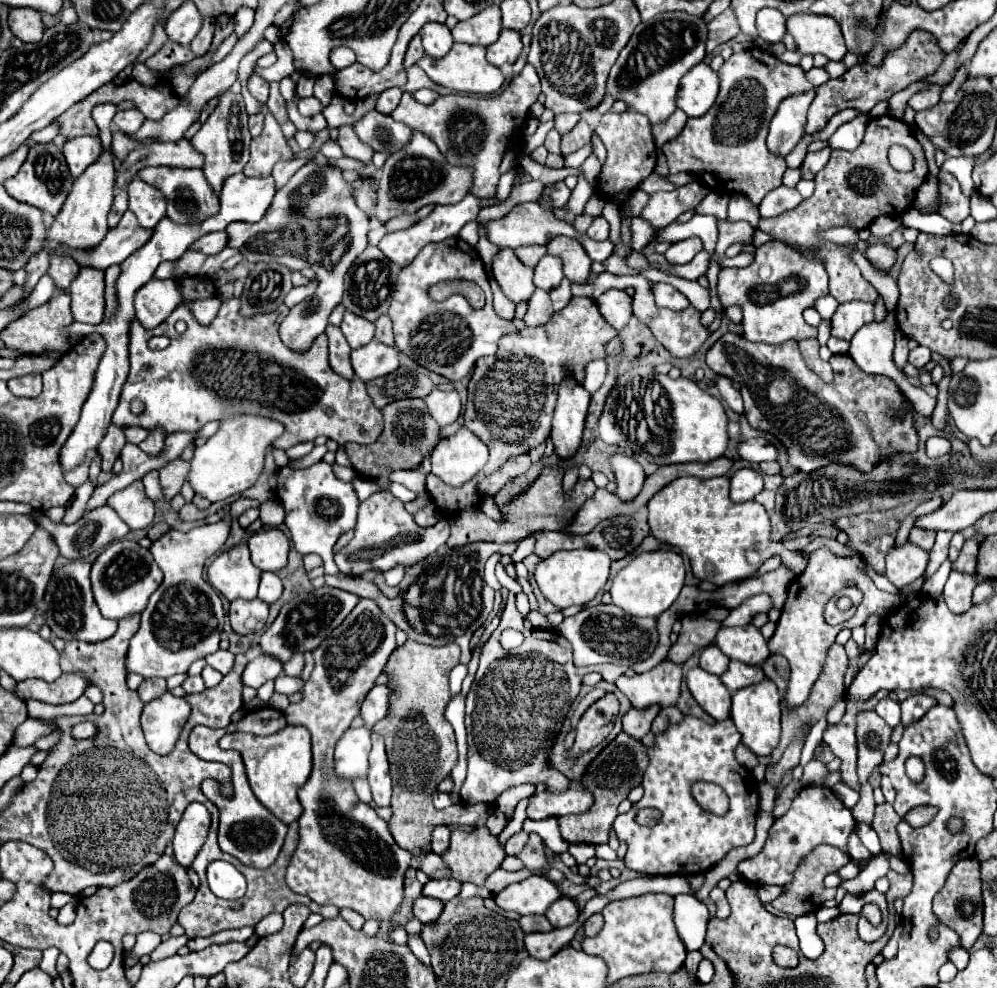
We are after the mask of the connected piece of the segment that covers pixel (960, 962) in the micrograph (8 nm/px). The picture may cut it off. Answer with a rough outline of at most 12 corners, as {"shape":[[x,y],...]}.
{"shape":[[952,949],[950,961],[964,969],[968,965],[966,949]]}

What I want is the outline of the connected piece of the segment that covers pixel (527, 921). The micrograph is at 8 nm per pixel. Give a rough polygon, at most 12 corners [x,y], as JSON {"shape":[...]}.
{"shape":[[544,915],[518,919],[524,933],[550,931],[552,925]]}

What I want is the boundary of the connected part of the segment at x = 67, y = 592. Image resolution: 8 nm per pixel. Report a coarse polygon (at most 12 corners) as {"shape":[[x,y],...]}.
{"shape":[[90,563],[58,569],[44,595],[46,623],[64,641],[98,643],[118,623],[102,617]]}

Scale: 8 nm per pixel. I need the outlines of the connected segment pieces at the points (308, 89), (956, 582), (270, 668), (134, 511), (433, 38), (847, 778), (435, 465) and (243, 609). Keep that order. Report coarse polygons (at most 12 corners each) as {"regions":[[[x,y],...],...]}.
{"regions":[[[302,75],[296,93],[312,95],[314,75]],[[952,569],[942,597],[956,615],[972,607],[976,577]],[[258,655],[244,673],[242,683],[258,689],[282,673],[274,657]],[[141,480],[108,505],[136,531],[152,525],[154,503]],[[440,23],[420,29],[426,55],[444,57],[454,45],[450,29]],[[878,699],[850,705],[836,727],[826,727],[824,743],[842,759],[842,781],[860,791],[856,777],[856,717]],[[466,427],[432,451],[432,473],[462,487],[488,463]],[[260,599],[230,605],[232,629],[250,635],[264,629],[268,605]]]}

